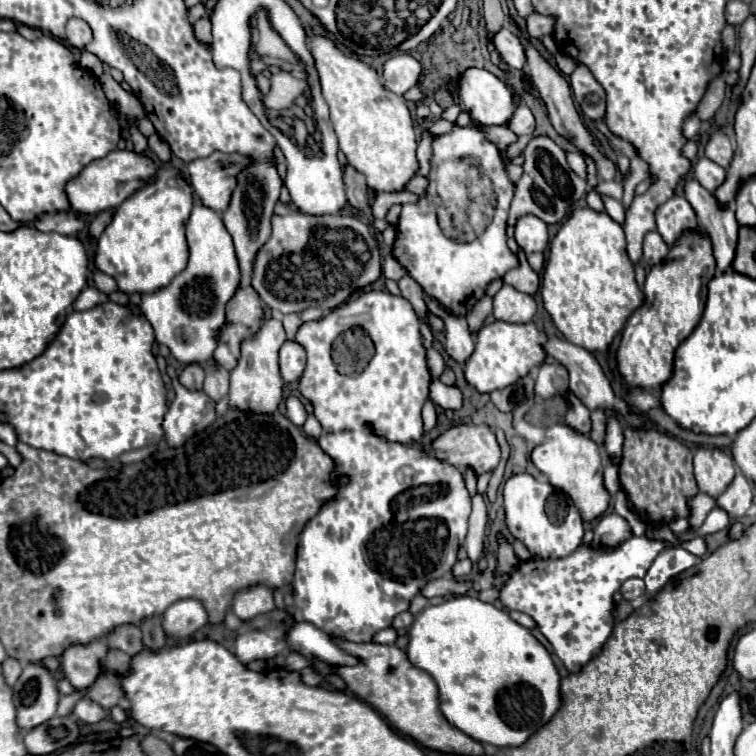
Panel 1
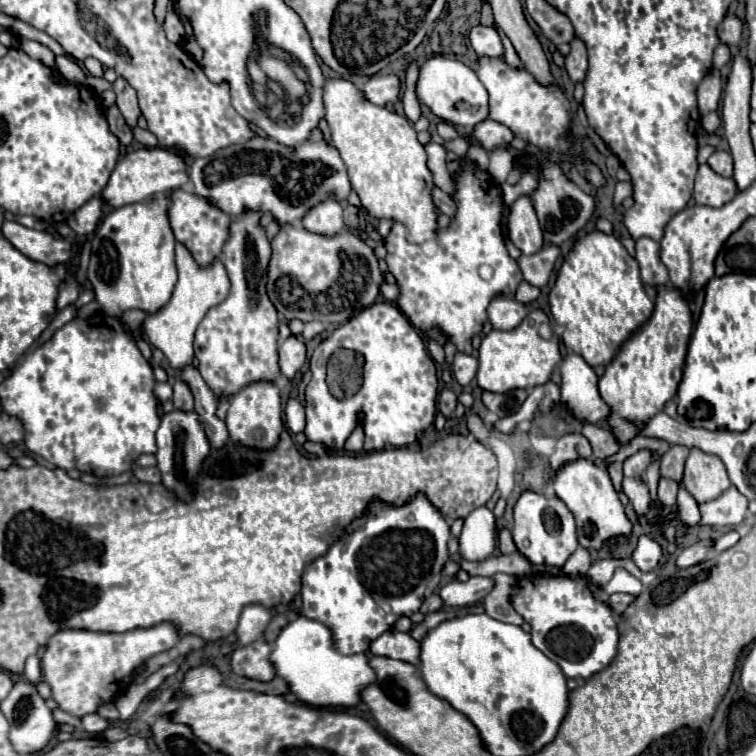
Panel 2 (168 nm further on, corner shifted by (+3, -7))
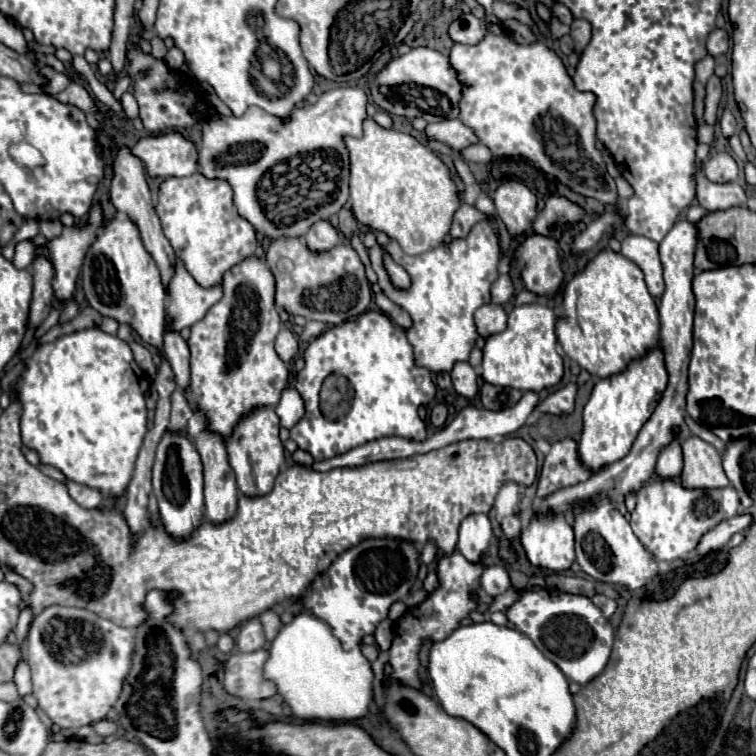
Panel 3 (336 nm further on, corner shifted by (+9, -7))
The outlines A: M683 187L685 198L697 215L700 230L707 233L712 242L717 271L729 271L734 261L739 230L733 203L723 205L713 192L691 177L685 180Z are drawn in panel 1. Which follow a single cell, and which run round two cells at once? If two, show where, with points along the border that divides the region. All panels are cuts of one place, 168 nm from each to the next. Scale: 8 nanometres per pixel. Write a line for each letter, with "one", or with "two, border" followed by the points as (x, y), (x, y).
A: one

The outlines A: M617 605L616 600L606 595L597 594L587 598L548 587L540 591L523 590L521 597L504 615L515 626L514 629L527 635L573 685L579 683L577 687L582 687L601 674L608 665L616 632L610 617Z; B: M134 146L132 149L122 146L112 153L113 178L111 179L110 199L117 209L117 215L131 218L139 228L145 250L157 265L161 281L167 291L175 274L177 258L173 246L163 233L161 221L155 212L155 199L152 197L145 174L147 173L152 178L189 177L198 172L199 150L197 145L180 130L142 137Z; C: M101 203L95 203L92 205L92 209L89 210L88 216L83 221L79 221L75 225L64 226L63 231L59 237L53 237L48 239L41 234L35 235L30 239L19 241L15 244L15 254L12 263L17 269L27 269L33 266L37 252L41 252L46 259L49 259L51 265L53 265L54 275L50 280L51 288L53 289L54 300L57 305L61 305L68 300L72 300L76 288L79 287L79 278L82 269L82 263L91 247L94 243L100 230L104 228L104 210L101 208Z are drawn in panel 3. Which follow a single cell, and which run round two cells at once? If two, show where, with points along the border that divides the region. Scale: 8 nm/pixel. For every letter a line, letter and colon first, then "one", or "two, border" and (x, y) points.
A: two, border (590, 598), (602, 614), (609, 618)
B: two, border (132, 149), (131, 151), (142, 162), (146, 172)
C: one

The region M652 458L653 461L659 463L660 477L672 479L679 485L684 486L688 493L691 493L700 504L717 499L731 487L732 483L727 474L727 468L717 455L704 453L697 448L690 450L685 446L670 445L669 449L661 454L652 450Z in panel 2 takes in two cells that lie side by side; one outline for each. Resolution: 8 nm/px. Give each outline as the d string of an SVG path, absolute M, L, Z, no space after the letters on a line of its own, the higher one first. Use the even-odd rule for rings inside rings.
M670 445L669 449L661 454L652 450L653 461L659 463L660 477L672 479L683 486L685 462L689 452L690 449L688 447L681 445Z
M697 448L689 452L682 483L700 504L717 499L732 484L723 461Z

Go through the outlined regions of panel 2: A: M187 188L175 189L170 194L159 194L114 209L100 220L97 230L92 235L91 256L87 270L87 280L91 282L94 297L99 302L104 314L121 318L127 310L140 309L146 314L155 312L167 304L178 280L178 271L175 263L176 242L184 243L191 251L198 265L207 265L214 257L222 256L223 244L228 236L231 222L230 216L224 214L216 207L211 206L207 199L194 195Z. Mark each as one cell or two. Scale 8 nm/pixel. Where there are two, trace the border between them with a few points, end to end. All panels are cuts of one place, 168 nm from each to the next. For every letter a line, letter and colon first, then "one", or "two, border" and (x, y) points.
A: two, border (169, 195), (168, 221), (176, 241)

